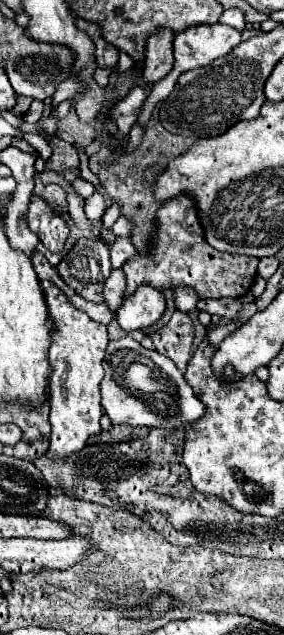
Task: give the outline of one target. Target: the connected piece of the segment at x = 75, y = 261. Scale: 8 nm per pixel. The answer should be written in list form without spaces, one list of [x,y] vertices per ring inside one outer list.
[[[103,236],[79,238],[59,262],[57,272],[79,296],[101,304],[103,286],[111,274],[109,242]]]

